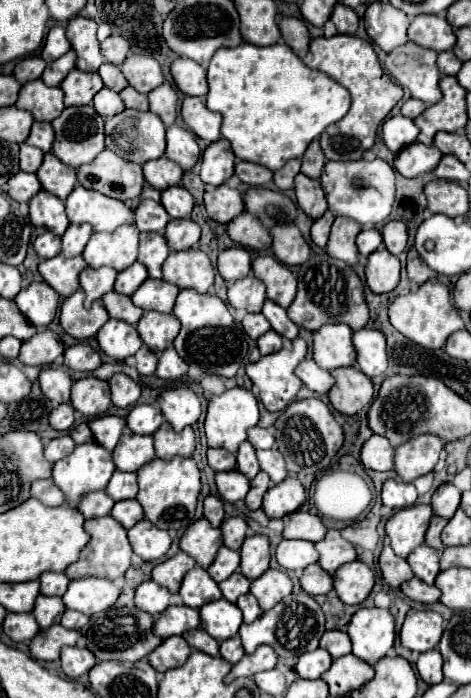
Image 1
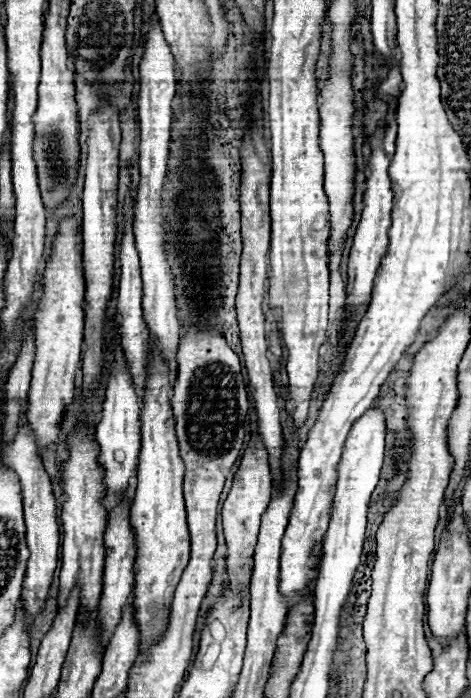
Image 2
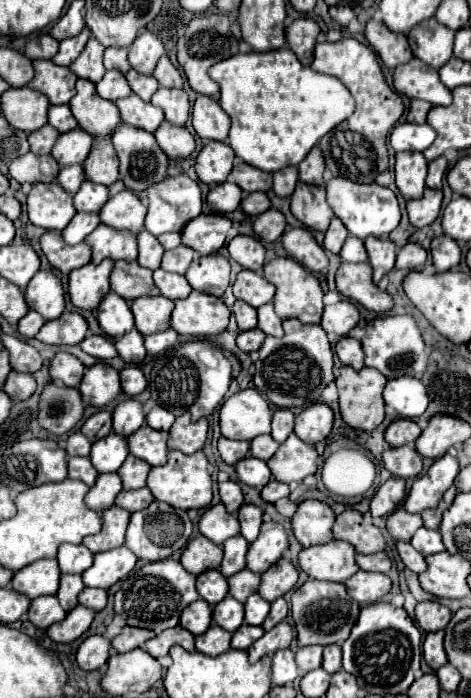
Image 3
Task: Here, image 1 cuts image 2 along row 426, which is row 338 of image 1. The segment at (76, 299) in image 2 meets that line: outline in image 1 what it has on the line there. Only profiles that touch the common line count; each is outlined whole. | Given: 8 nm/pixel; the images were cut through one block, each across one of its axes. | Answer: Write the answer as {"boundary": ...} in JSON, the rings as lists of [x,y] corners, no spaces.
{"boundary":[[[42,330],[34,338],[22,342],[18,360],[28,366],[50,366],[64,354],[64,344],[52,330]]]}

